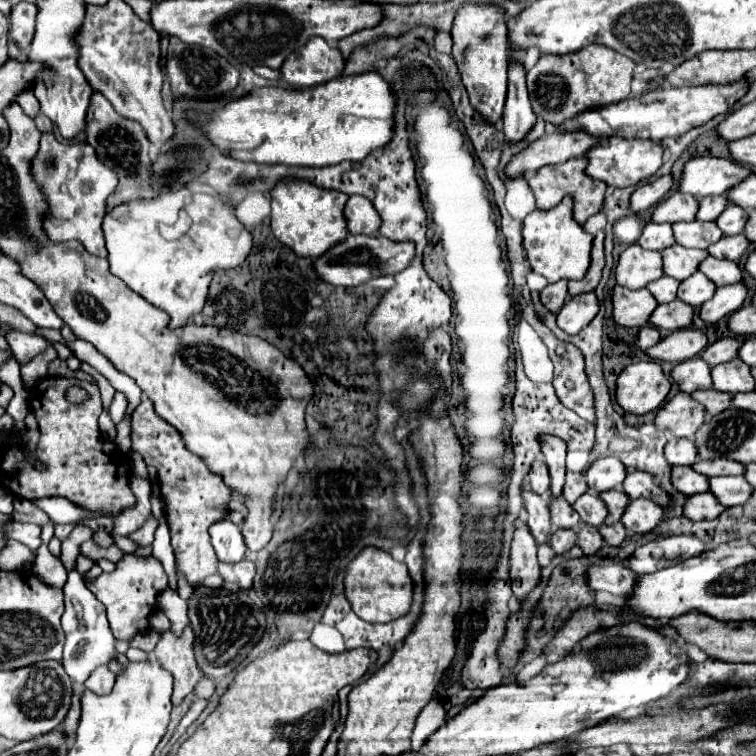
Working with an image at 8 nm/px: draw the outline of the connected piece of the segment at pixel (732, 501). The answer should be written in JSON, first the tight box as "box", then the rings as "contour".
{"box":[709,476,751,508],"contour":[[[719,476],[711,478],[709,490],[719,498],[719,502],[727,508],[745,504],[751,498],[751,484],[747,484],[745,476]]]}

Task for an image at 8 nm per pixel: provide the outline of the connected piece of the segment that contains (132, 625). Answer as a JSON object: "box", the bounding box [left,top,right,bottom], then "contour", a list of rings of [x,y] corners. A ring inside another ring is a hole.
{"box":[85,554,167,642],"contour":[[[125,554],[113,572],[103,572],[85,584],[103,602],[103,606],[107,606],[107,620],[113,636],[129,642],[133,636],[149,630],[149,616],[157,608],[157,596],[167,590],[167,574],[155,556],[141,558],[135,554]]]}

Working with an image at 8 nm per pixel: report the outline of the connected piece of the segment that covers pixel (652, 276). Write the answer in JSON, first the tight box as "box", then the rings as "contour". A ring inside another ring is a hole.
{"box":[615,244,663,290],"contour":[[[631,244],[617,262],[615,276],[617,284],[629,290],[641,290],[649,282],[663,276],[663,262],[661,252],[645,250],[639,244]]]}

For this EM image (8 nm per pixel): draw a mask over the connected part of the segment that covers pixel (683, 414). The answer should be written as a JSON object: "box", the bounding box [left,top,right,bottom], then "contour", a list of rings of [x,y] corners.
{"box":[655,392,707,438],"contour":[[[679,392],[657,414],[655,428],[671,430],[679,438],[695,438],[695,432],[705,424],[707,410],[691,398],[691,394]]]}

